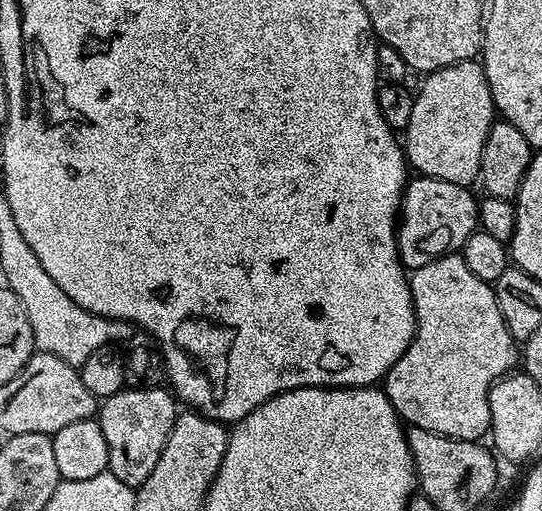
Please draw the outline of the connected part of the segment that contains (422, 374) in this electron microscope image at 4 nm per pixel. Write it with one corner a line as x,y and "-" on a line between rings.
453,253
411,272
412,304
416,310
416,332
412,344
382,380
382,390
405,424
455,439
480,441
492,426
488,394
497,379
503,379
518,363
518,341
502,321
493,284
474,277
463,254

